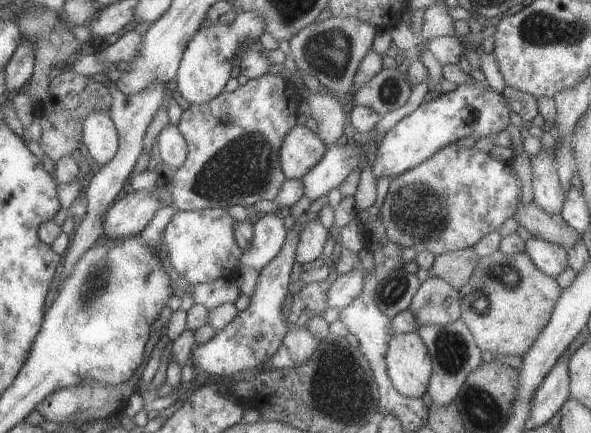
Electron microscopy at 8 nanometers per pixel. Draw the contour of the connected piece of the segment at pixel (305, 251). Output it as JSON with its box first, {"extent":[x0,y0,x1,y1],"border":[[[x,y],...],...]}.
{"extent":[296,219,330,265],"border":[[[320,219],[309,221],[301,231],[299,231],[299,243],[297,243],[296,260],[301,265],[315,261],[317,257],[323,255],[327,237],[330,230],[323,225]]]}

